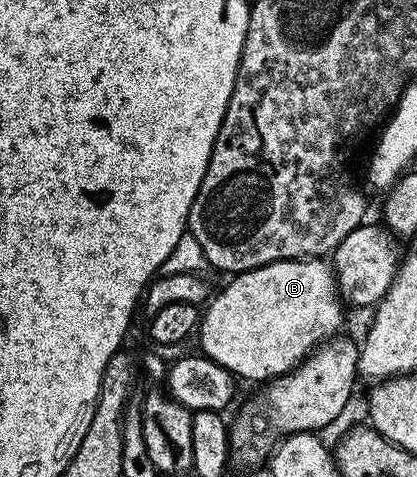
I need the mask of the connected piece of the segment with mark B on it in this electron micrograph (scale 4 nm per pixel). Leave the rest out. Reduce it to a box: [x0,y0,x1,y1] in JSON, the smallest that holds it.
[199,259,343,382]

